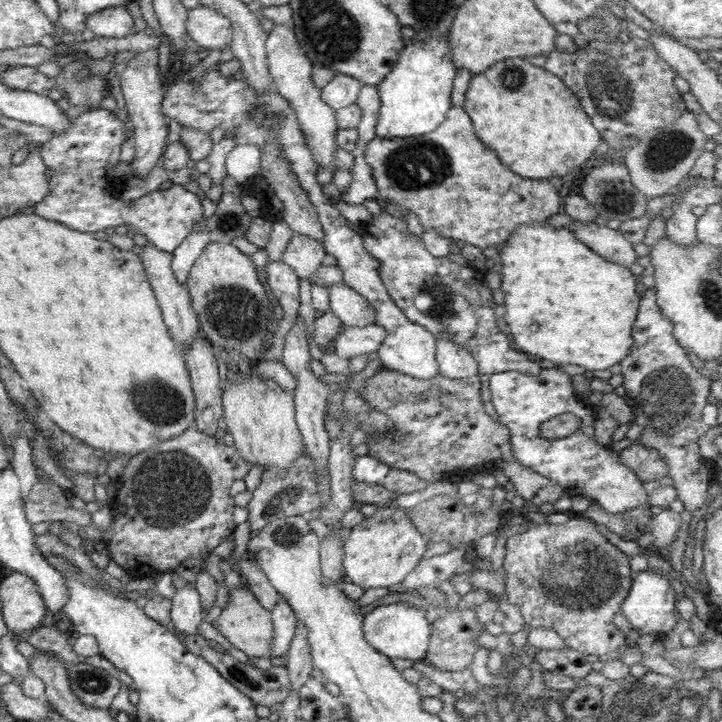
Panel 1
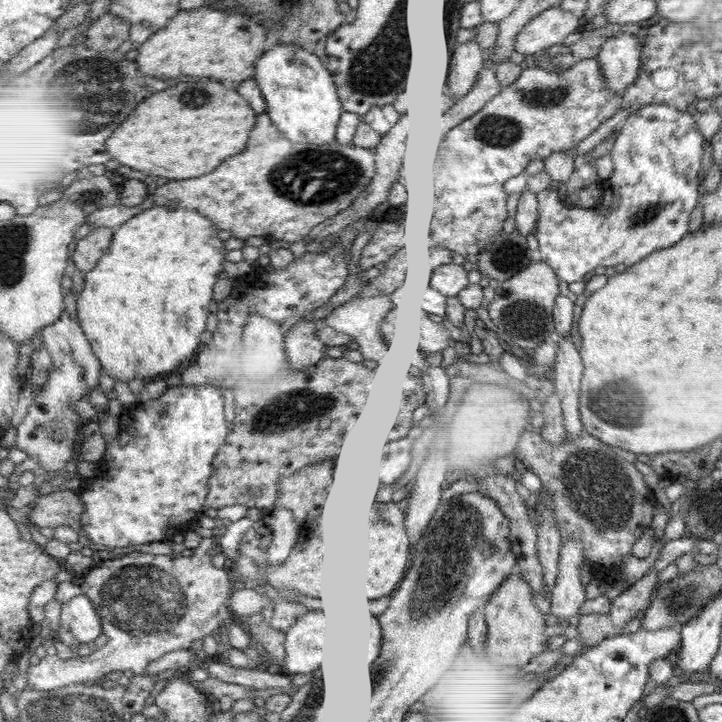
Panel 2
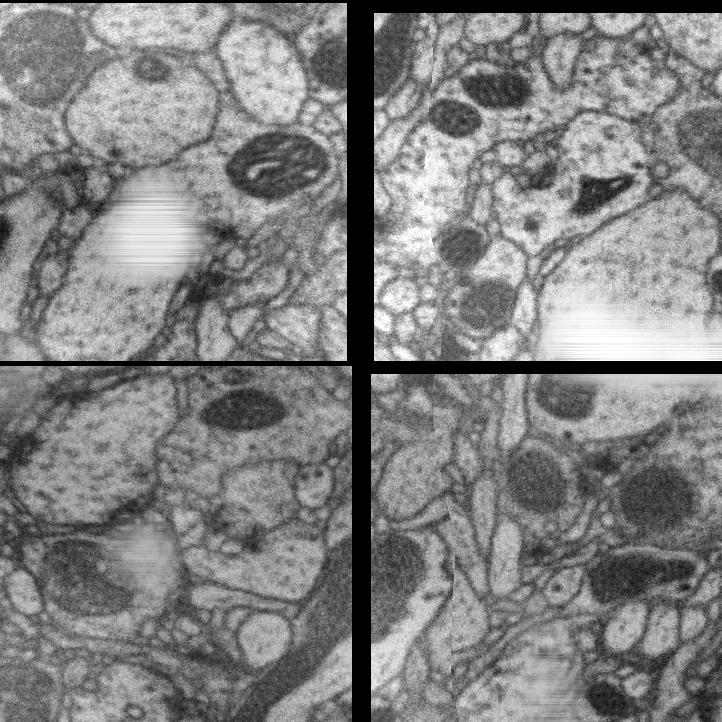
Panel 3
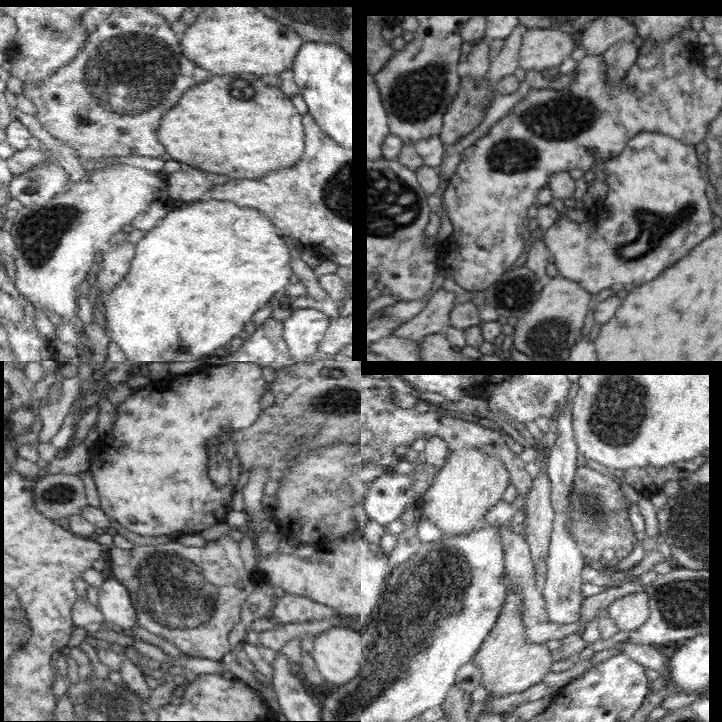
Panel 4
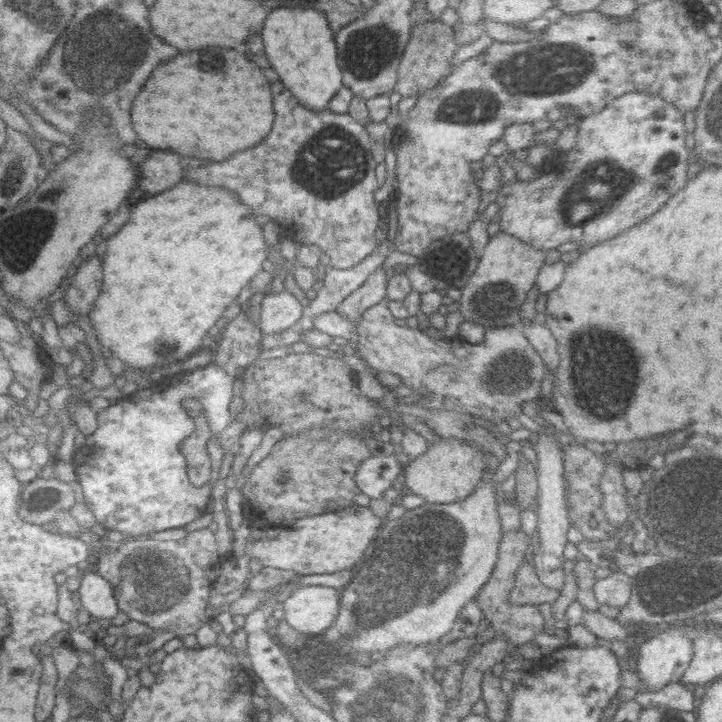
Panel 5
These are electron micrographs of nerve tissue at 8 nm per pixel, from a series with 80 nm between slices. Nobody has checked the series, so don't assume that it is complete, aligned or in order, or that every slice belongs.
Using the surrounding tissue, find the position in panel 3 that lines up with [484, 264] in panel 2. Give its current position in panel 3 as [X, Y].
[441, 252]

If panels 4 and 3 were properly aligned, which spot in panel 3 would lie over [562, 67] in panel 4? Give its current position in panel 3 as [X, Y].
[510, 43]

